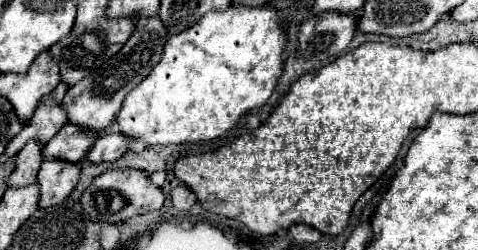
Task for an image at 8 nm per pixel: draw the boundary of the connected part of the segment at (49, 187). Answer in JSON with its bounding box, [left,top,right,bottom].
[37,161,79,209]

